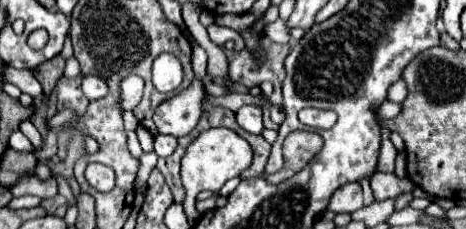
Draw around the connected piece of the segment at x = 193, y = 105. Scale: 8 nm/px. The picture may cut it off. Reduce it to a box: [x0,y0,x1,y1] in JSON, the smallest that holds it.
[153,80,203,138]

